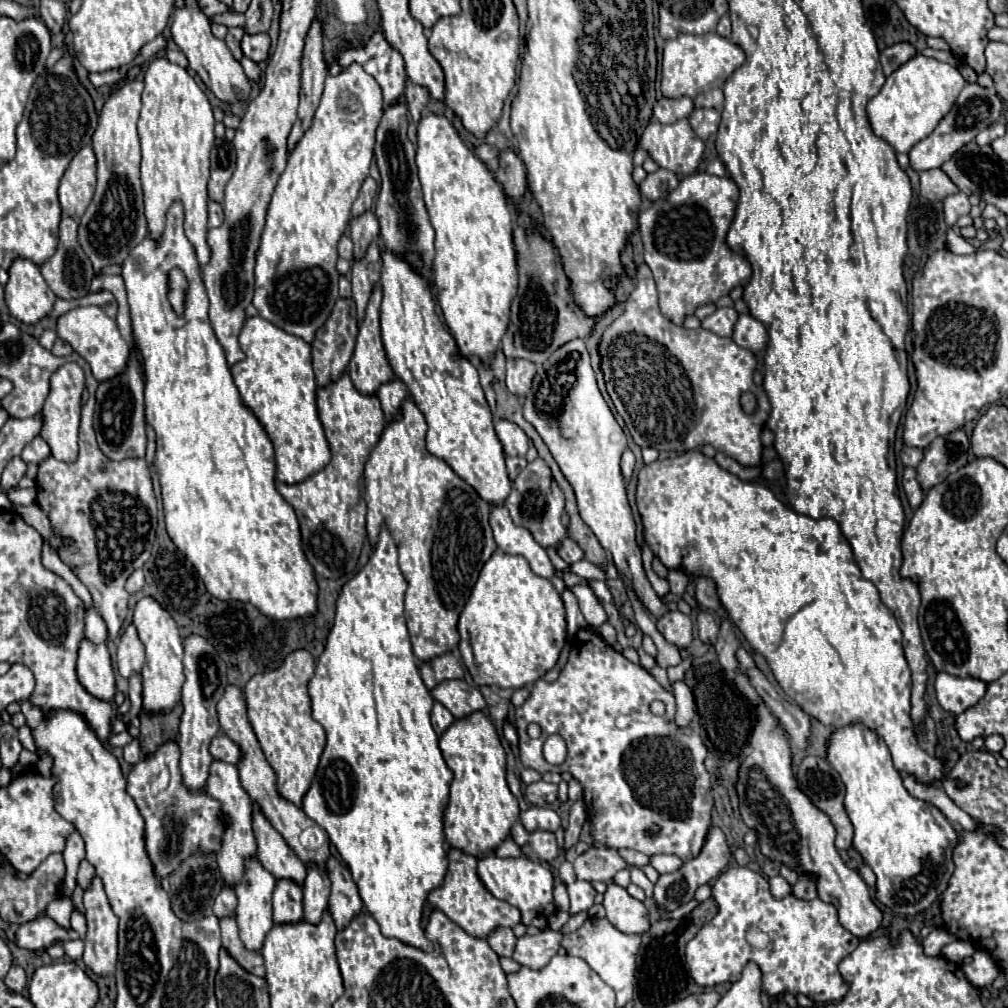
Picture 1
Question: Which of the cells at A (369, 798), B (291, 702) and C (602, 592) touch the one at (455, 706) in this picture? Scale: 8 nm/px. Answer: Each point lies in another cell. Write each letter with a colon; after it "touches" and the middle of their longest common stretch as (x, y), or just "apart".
A: touches (431, 696)
B: apart
C: apart

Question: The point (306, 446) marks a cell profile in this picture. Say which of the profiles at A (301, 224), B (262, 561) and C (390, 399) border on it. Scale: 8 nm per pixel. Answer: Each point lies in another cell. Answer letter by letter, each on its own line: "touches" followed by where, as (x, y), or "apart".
A: touches (284, 330)
B: touches (256, 418)
C: apart

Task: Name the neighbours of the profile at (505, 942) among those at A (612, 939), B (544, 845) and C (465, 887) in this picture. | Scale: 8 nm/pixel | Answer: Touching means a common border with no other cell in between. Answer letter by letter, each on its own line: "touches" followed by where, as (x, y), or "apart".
A: apart
B: apart
C: touches (497, 926)

